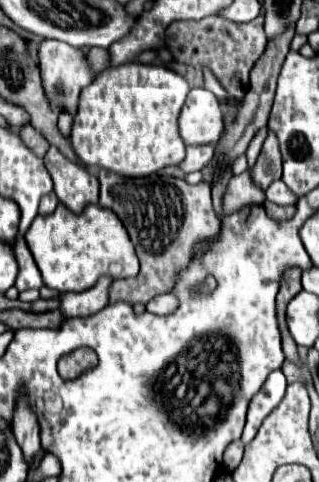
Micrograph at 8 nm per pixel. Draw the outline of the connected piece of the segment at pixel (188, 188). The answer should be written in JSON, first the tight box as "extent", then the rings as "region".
{"extent":[100,171,218,303],"region":[[[100,171],[100,205],[112,209],[122,223],[126,225],[130,239],[136,247],[136,255],[140,259],[140,275],[134,279],[116,279],[110,287],[110,303],[128,301],[128,303],[148,303],[152,297],[170,293],[174,289],[178,271],[186,267],[186,259],[190,259],[190,247],[198,243],[198,239],[214,237],[218,233],[218,215],[214,215],[210,187],[206,183],[188,185],[184,179],[168,177],[168,175],[150,175],[146,179],[126,179],[122,175],[114,175],[112,171]]]}

